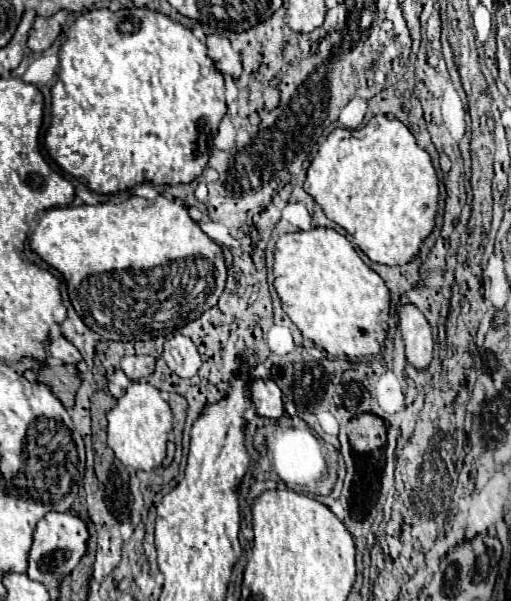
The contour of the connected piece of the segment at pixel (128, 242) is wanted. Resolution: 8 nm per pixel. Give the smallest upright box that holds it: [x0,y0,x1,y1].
[29,195,227,341]

